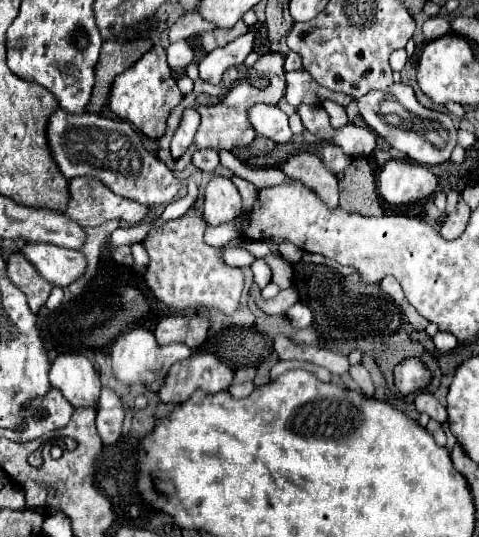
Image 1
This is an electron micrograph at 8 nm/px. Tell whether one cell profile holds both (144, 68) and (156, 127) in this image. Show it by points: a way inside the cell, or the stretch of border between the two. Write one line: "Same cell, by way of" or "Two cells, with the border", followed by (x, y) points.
Same cell, by way of (159, 102)

